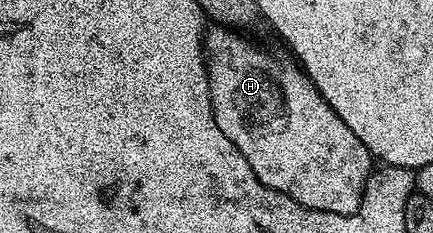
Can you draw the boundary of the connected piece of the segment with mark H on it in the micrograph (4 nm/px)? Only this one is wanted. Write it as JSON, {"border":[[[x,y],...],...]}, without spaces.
{"border":[[[227,28],[209,29],[204,36],[204,63],[208,69],[208,95],[212,101],[214,120],[218,124],[218,128],[222,128],[226,140],[230,140],[230,144],[234,144],[234,148],[238,148],[238,152],[242,152],[242,156],[246,156],[246,164],[250,164],[250,168],[254,168],[254,176],[258,176],[258,180],[262,180],[262,184],[290,196],[295,202],[311,210],[334,212],[335,214],[358,212],[364,199],[364,185],[368,183],[368,176],[374,169],[373,156],[366,148],[366,144],[362,144],[362,140],[358,140],[358,136],[354,136],[354,132],[350,132],[350,128],[346,128],[346,124],[342,124],[338,112],[334,112],[334,108],[330,108],[330,104],[326,104],[326,100],[320,95],[318,88],[310,81],[308,75],[300,69],[295,61],[285,58],[271,58],[262,47],[255,46],[243,33]]]}

